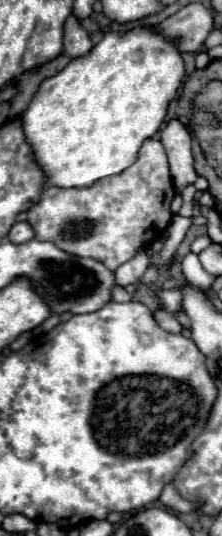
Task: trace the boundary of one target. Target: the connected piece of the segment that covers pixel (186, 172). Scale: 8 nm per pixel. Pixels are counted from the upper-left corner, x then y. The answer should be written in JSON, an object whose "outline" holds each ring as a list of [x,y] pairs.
{"outline":[[[167,122],[161,130],[161,144],[165,146],[169,158],[169,170],[177,192],[183,192],[189,184],[195,184],[197,172],[193,168],[191,156],[191,134],[181,122]]]}

